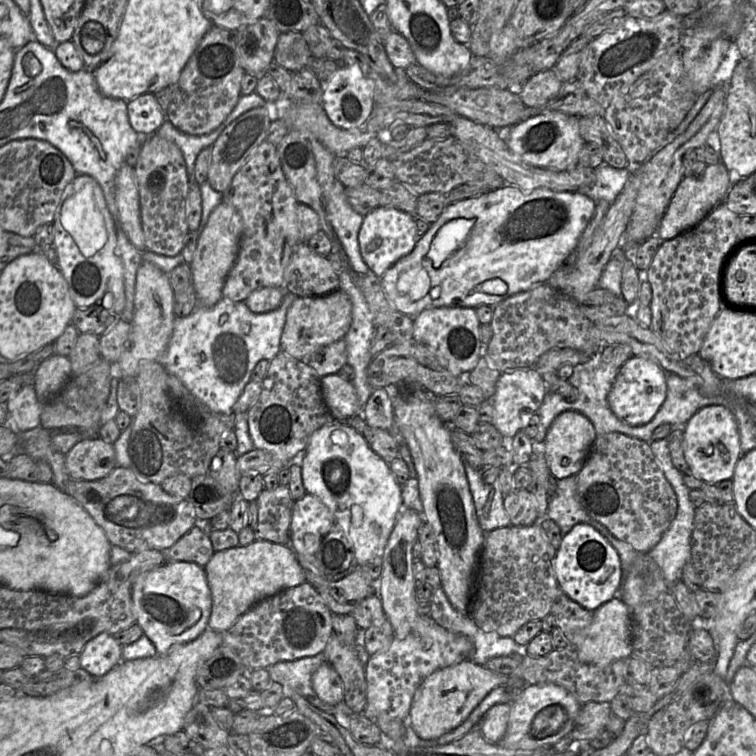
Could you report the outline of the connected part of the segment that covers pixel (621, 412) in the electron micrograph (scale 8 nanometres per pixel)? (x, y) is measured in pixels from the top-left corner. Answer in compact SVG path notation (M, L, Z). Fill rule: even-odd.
M632 355L617 372L608 394L608 404L620 420L631 426L638 426L652 420L666 396L667 373L654 361Z

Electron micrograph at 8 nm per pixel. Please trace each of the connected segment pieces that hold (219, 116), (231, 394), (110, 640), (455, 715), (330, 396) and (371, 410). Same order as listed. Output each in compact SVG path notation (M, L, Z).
M213 25L171 87L167 118L179 131L195 136L217 129L235 108L241 96L245 71L239 60L235 32Z
M285 292L281 305L264 313L252 312L244 301L232 301L224 297L212 307L198 305L186 317L175 316L172 336L158 362L169 375L177 376L206 410L221 414L233 413L234 404L245 385L251 380L251 374L257 362L260 360L271 361L281 351L280 339L286 313L297 297L293 293Z
M108 633L89 640L79 654L80 668L95 678L107 674L122 659L122 646Z
M471 659L439 669L425 677L417 687L410 708L411 725L424 740L431 740L455 729L463 723L485 696L495 687L506 684L509 675L498 674Z
M338 373L320 378L320 388L325 406L334 420L347 420L361 412L354 385Z
M386 388L374 389L362 416L368 426L389 431L395 425L392 393Z

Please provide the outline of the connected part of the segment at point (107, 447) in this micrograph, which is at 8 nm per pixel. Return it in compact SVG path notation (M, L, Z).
M100 437L82 438L65 454L65 467L71 479L99 480L117 467L114 446Z

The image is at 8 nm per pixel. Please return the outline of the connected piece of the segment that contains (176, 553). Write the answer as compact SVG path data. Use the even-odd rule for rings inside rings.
M193 526L170 548L162 550L164 562L193 562L204 567L215 553L209 535Z

